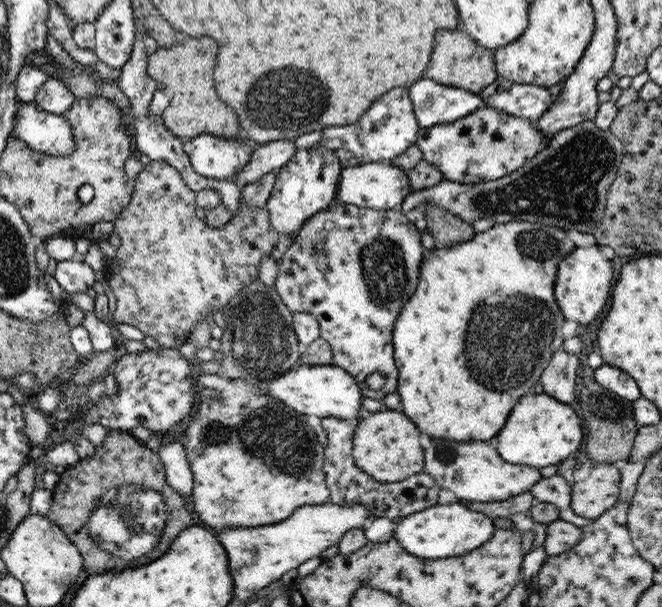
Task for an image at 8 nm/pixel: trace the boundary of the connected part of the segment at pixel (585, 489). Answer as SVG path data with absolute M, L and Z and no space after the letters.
M595 464L585 479L570 483L571 510L577 516L597 520L598 516L615 504L619 481L619 465Z

